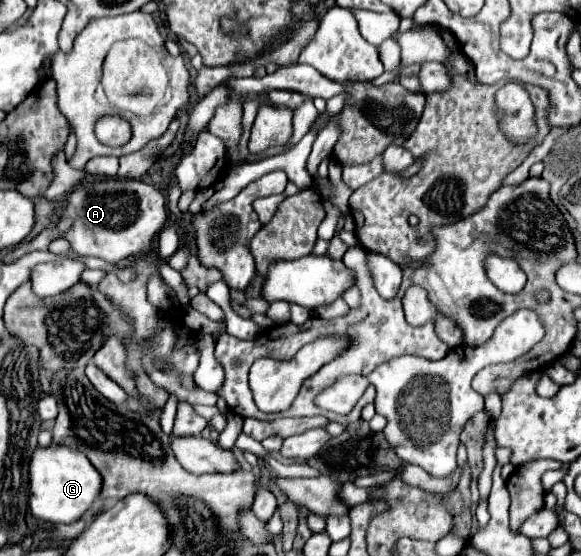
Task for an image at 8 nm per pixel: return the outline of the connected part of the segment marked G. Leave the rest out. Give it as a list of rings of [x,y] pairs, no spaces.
[[[49,445],[45,449],[37,447],[37,451],[33,451],[29,467],[29,507],[33,517],[55,525],[73,523],[99,497],[99,487],[101,477],[83,453],[71,451],[63,445]]]

